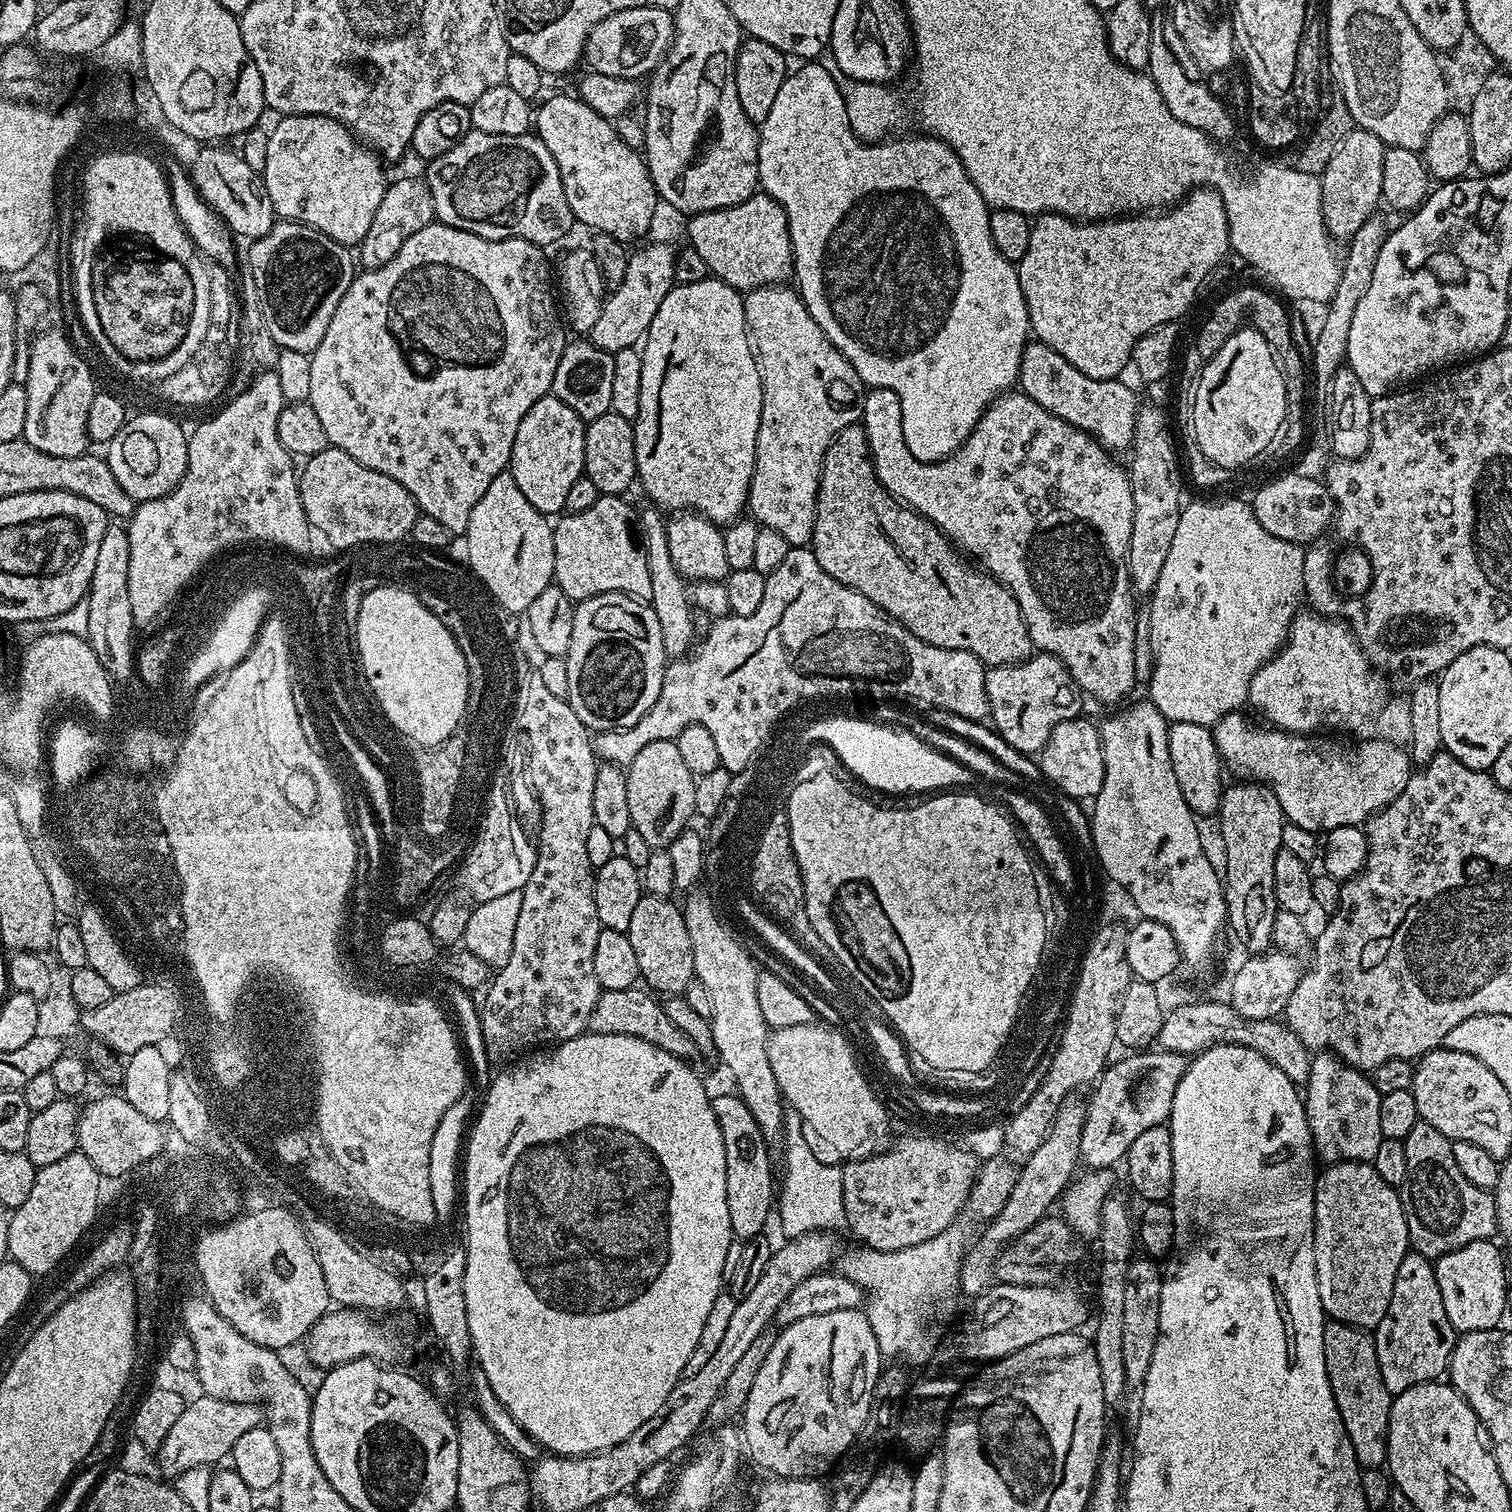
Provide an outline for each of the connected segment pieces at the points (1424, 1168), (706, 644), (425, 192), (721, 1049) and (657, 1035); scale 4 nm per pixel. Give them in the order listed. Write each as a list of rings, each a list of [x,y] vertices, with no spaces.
[[[1419,1119],[1414,1130],[1410,1130],[1410,1134],[1406,1134],[1404,1149],[1406,1150],[1406,1178],[1398,1191],[1400,1201],[1404,1204],[1408,1243],[1411,1251],[1435,1258],[1450,1254],[1470,1242],[1487,1240],[1497,1235],[1494,1198],[1491,1191],[1474,1186],[1474,1182],[1469,1182],[1463,1176],[1462,1170],[1458,1170],[1458,1162],[1454,1162],[1452,1141],[1445,1138],[1442,1130],[1434,1130],[1434,1126]]]
[[[789,547],[782,566],[767,573],[767,578],[766,594],[762,594],[762,602],[754,614],[720,617],[712,624],[708,637],[699,641],[700,649],[698,644],[687,658],[673,659],[665,667],[658,702],[654,702],[634,726],[619,728],[617,732],[595,733],[594,747],[601,761],[612,766],[626,766],[634,762],[638,750],[650,746],[650,742],[675,740],[686,726],[701,724],[710,730],[718,745],[722,767],[730,773],[740,774],[745,771],[742,762],[751,765],[760,756],[764,741],[771,734],[769,725],[773,719],[798,696],[813,692],[844,692],[849,698],[866,698],[876,692],[883,702],[913,700],[916,704],[929,704],[929,709],[953,712],[962,718],[981,722],[989,719],[986,665],[977,656],[966,650],[950,650],[922,642],[922,638],[910,634],[906,626],[874,606],[870,598],[830,578],[830,574],[818,566],[818,558],[811,547]]]
[[[412,176],[396,181],[393,179],[384,192],[382,206],[378,206],[378,214],[374,214],[374,222],[370,222],[370,230],[366,230],[366,238],[358,245],[359,263],[365,269],[370,269],[390,262],[390,258],[402,250],[402,242],[406,242],[410,234],[418,234],[418,230],[433,223],[435,215],[432,191],[423,179],[415,180]]]
[[[693,891],[688,901],[683,902],[682,911],[686,922],[686,931],[690,933],[690,946],[694,950],[695,979],[706,986],[706,994],[710,994],[710,1023],[714,1034],[714,1046],[718,1060],[728,1067],[732,1080],[736,1083],[735,1091],[750,1106],[750,1114],[754,1114],[754,1122],[758,1122],[758,1130],[762,1130],[762,1138],[766,1138],[769,1146],[776,1146],[780,1140],[780,1111],[785,1111],[786,1105],[780,1095],[778,1082],[774,1082],[774,1070],[770,1070],[770,1058],[766,1058],[766,1046],[770,1029],[762,1018],[762,1009],[758,1006],[758,988],[756,974],[758,965],[752,961],[752,956],[732,937],[732,932],[716,917],[716,908],[712,900],[704,892]]]
[[[640,986],[626,990],[601,991],[588,1019],[587,1031],[598,1034],[626,1034],[634,1038],[642,1038],[642,1042],[650,1042],[674,1054],[680,1060],[691,1061],[697,1055],[694,1042],[690,1042],[690,1038],[686,1038],[686,1034],[682,1034],[682,1030],[678,1030],[678,1026],[674,1026],[670,1018],[666,1018],[663,1003],[651,991]]]

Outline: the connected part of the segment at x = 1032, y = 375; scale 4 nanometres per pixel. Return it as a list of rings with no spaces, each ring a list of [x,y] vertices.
[[[1033,339],[1024,346],[1018,388],[1031,400],[1038,402],[1038,406],[1050,410],[1050,414],[1070,422],[1070,426],[1088,433],[1105,448],[1116,453],[1123,448],[1124,451],[1131,449],[1138,411],[1135,394],[1122,381],[1120,378],[1086,378],[1086,374],[1070,366],[1070,362],[1062,358],[1062,354],[1050,350],[1050,346],[1042,341]]]

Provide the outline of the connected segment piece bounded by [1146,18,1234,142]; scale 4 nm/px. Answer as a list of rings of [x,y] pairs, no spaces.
[[[1159,18],[1153,19],[1152,22],[1149,62],[1146,72],[1152,77],[1158,94],[1162,94],[1162,102],[1166,102],[1170,114],[1174,114],[1174,118],[1178,118],[1178,122],[1186,122],[1186,126],[1194,126],[1198,130],[1202,130],[1217,142],[1224,142],[1224,139],[1231,134],[1234,116],[1229,105],[1223,99],[1220,101],[1206,85],[1199,84],[1198,81],[1188,77],[1188,72],[1180,65],[1175,50],[1168,45],[1168,36],[1164,33],[1164,24]]]

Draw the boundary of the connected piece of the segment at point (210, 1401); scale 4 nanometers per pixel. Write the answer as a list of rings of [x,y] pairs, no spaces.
[[[203,1394],[197,1397],[193,1404],[192,1401],[185,1403],[178,1422],[174,1422],[170,1434],[166,1434],[166,1438],[160,1443],[158,1455],[161,1477],[175,1478],[191,1468],[219,1465],[223,1456],[224,1459],[231,1457],[234,1442],[238,1442],[242,1434],[261,1427],[262,1408],[259,1403],[226,1402],[222,1398]]]

